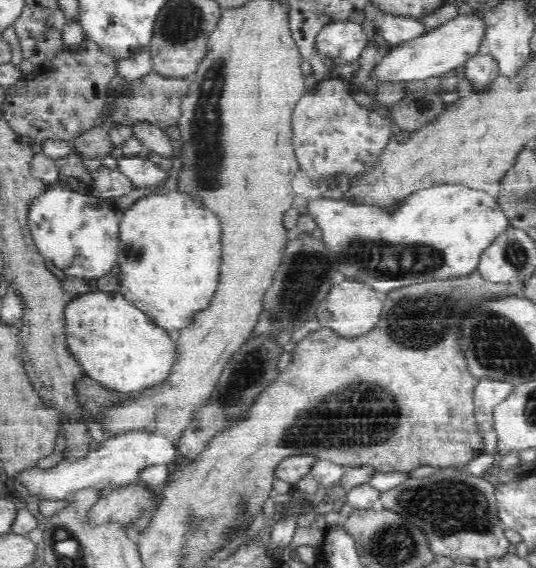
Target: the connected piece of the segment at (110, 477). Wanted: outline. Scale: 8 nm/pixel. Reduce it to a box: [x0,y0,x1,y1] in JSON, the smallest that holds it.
[20,430,180,499]

